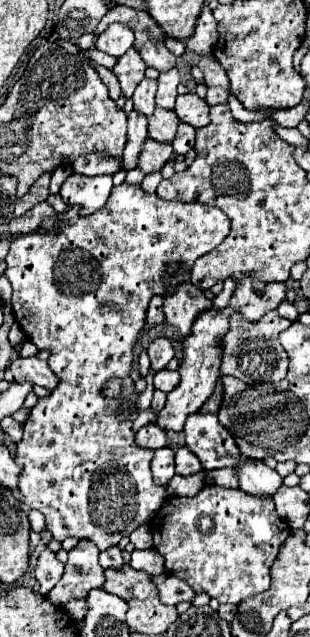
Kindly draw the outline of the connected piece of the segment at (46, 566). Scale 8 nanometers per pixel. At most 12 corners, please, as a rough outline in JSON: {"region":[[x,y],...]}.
{"region":[[52,550],[38,556],[36,580],[46,596],[62,578],[64,564]]}

